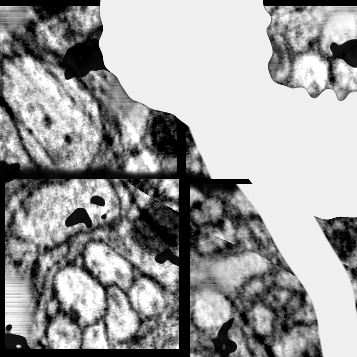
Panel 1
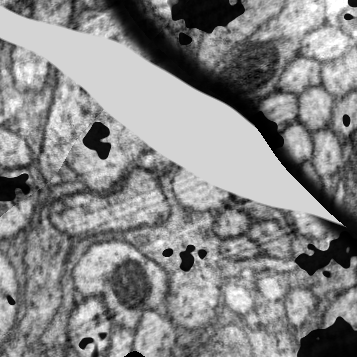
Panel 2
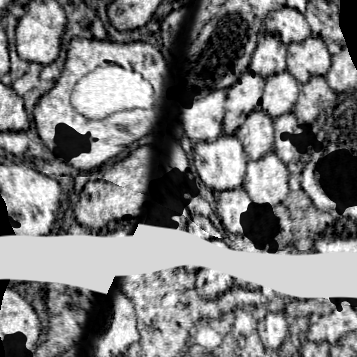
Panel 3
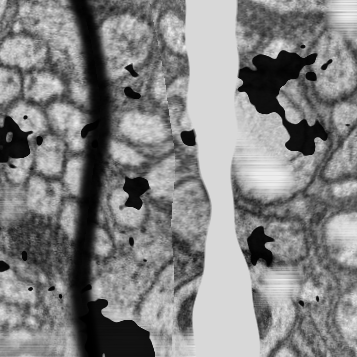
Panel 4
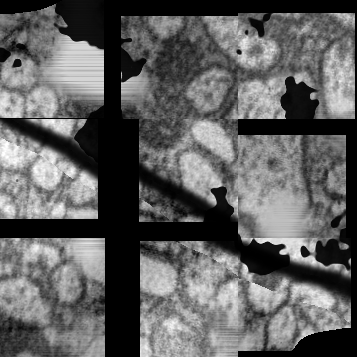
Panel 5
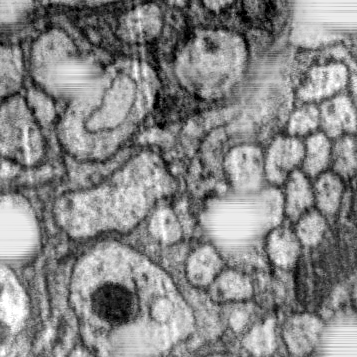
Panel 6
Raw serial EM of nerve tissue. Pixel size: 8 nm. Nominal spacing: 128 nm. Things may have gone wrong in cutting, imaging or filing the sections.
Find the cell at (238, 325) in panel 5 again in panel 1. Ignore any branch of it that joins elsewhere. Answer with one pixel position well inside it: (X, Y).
(122, 320)

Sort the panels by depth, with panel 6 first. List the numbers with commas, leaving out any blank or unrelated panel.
6, 4, 3, 2, 5, 1

